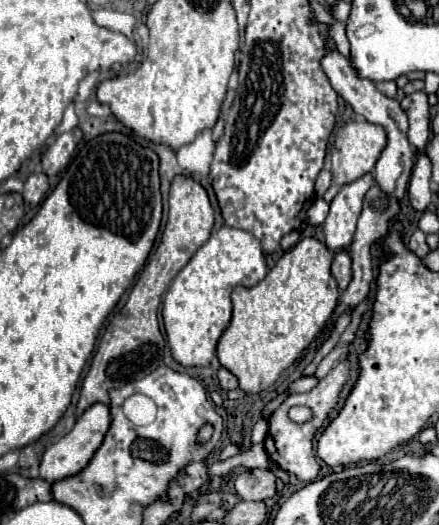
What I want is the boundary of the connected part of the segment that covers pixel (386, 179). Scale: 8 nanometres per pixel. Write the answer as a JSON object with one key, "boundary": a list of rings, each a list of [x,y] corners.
{"boundary":[[[331,40],[327,42],[327,54],[321,60],[321,66],[331,80],[331,86],[337,90],[337,94],[341,94],[345,98],[347,104],[351,104],[351,108],[357,114],[361,114],[367,122],[373,122],[373,124],[379,124],[379,126],[385,128],[387,144],[385,144],[381,156],[375,164],[375,182],[377,182],[377,186],[381,188],[383,194],[401,202],[405,192],[407,192],[407,184],[409,184],[411,170],[413,170],[413,164],[415,164],[415,150],[407,142],[407,116],[405,116],[405,112],[401,110],[401,106],[395,98],[381,94],[371,80],[357,76],[357,70],[353,68],[353,64],[337,52],[337,48]]]}

